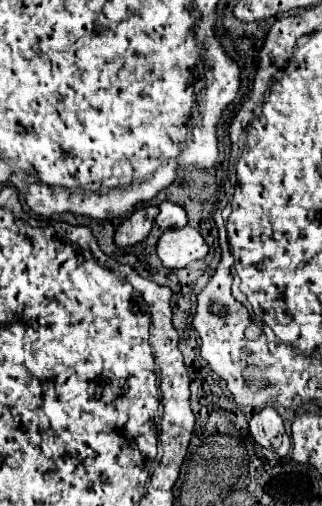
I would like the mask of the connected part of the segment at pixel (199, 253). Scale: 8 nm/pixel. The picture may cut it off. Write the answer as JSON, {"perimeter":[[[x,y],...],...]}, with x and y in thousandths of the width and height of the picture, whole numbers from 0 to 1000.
{"perimeter":[[[593,447],[562,455],[512,455],[488,478],[488,506],[519,530],[575,530],[587,518],[624,514],[643,494],[649,486],[630,466]]]}

